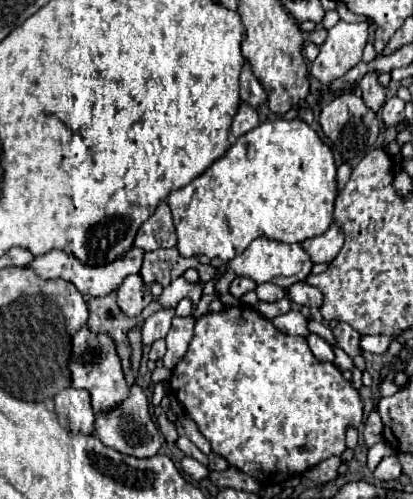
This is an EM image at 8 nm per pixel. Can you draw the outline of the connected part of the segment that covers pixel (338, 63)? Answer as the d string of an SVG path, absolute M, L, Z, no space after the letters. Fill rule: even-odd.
M336 23L320 47L318 57L312 61L310 73L320 83L328 85L342 77L354 65L362 61L362 51L368 37L366 23Z

